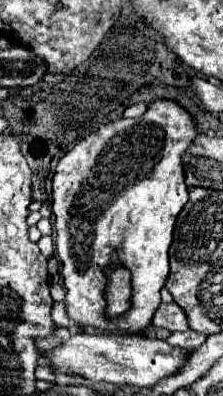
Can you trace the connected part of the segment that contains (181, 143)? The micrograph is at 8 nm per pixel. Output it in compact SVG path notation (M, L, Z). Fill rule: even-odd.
M154 98L140 118L114 120L96 132L82 138L70 152L62 156L52 178L52 214L54 214L54 244L62 264L60 274L66 288L66 306L70 320L80 326L94 326L110 332L144 332L156 308L160 306L160 290L170 274L168 248L176 216L188 202L188 186L184 176L184 154L198 136L194 116L178 102ZM112 252L118 252L126 268L132 270L132 308L114 320L104 318L104 268Z

